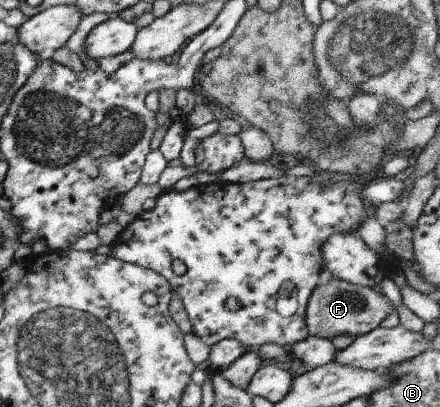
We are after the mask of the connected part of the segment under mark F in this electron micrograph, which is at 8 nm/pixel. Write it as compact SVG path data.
M331 279L325 285L317 285L306 304L304 321L308 336L332 340L341 335L363 336L379 326L379 323L395 309L385 296L366 286Z

